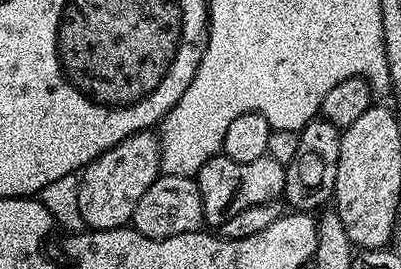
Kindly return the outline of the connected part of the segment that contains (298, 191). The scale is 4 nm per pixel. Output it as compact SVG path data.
M316 117L310 119L298 135L297 153L286 165L287 172L282 198L286 206L296 212L315 213L324 206L322 203L326 199L328 202L335 194L337 157L341 157L341 131L340 128L334 127L328 119Z

